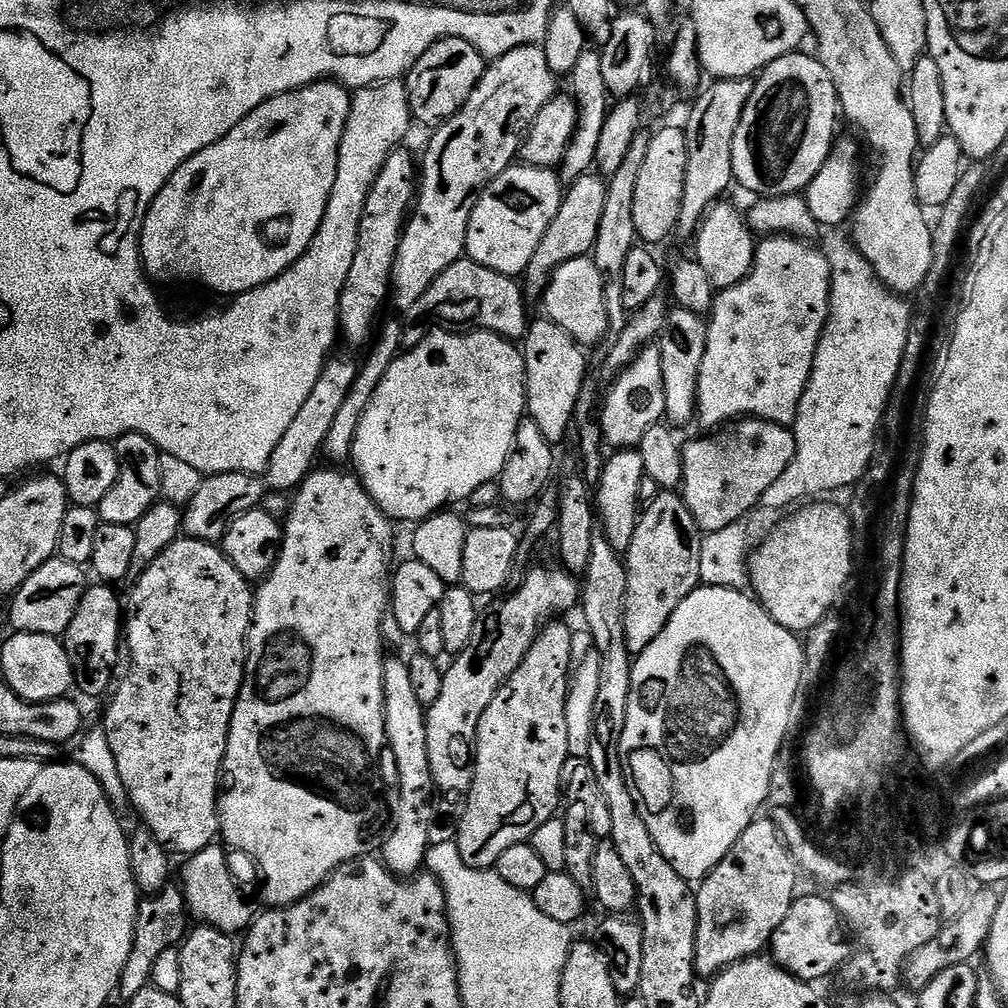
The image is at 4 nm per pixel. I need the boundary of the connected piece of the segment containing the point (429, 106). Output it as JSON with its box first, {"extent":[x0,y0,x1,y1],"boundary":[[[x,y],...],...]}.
{"extent":[406,36,486,126],"boundary":[[[453,36],[435,40],[426,54],[418,58],[406,77],[413,121],[420,123],[421,120],[424,124],[432,124],[431,126],[445,124],[450,117],[462,110],[483,78],[485,67],[486,57],[477,48],[470,46],[470,42]]]}

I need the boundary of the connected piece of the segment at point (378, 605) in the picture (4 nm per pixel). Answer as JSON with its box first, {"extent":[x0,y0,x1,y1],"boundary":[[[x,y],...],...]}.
{"extent":[218,466,393,908],"boundary":[[[328,466],[332,468],[320,468],[309,472],[304,481],[295,489],[296,497],[292,500],[292,509],[288,512],[288,517],[282,520],[282,535],[280,538],[280,553],[276,556],[272,569],[267,576],[259,581],[258,587],[254,592],[254,603],[252,605],[252,625],[248,631],[248,661],[244,664],[244,685],[240,688],[240,693],[236,699],[236,709],[232,715],[232,725],[228,731],[228,745],[224,755],[224,767],[222,769],[222,791],[218,796],[218,811],[220,814],[219,835],[224,836],[223,843],[229,849],[237,848],[240,852],[245,852],[248,856],[253,856],[260,863],[260,872],[264,875],[264,900],[268,908],[285,908],[291,904],[296,904],[299,900],[304,900],[310,893],[320,887],[329,876],[335,872],[338,866],[349,864],[352,860],[358,860],[365,855],[364,835],[368,832],[368,827],[376,820],[376,815],[380,812],[380,784],[376,781],[376,767],[380,764],[380,755],[386,752],[386,737],[384,734],[384,662],[386,653],[384,653],[384,616],[386,620],[386,605],[390,600],[390,592],[386,587],[386,581],[390,576],[390,567],[388,563],[392,560],[392,528],[393,521],[384,515],[384,511],[370,498],[370,494],[360,485],[359,479],[351,471],[339,472],[339,467]]]}

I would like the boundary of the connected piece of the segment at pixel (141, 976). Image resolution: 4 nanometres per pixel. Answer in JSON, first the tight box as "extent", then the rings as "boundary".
{"extent":[118,887,190,1002],"boundary":[[[179,887],[163,888],[158,894],[144,896],[136,908],[136,925],[134,926],[134,942],[130,946],[130,958],[126,958],[126,966],[122,970],[122,978],[118,996],[124,1002],[134,998],[138,990],[149,987],[154,974],[154,962],[162,954],[162,950],[175,948],[185,939],[190,928],[190,916],[187,904],[184,903],[184,893]]]}

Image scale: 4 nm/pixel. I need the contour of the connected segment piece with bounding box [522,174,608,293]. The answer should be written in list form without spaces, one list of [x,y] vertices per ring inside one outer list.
[[[600,174],[578,178],[565,191],[564,199],[558,206],[558,214],[554,214],[554,222],[546,226],[546,234],[542,234],[542,242],[538,242],[538,250],[534,250],[534,258],[530,258],[530,266],[523,274],[522,280],[529,293],[539,293],[552,272],[558,270],[558,266],[591,253],[598,238],[598,222],[602,222],[602,210],[606,207],[607,193],[605,177]]]

